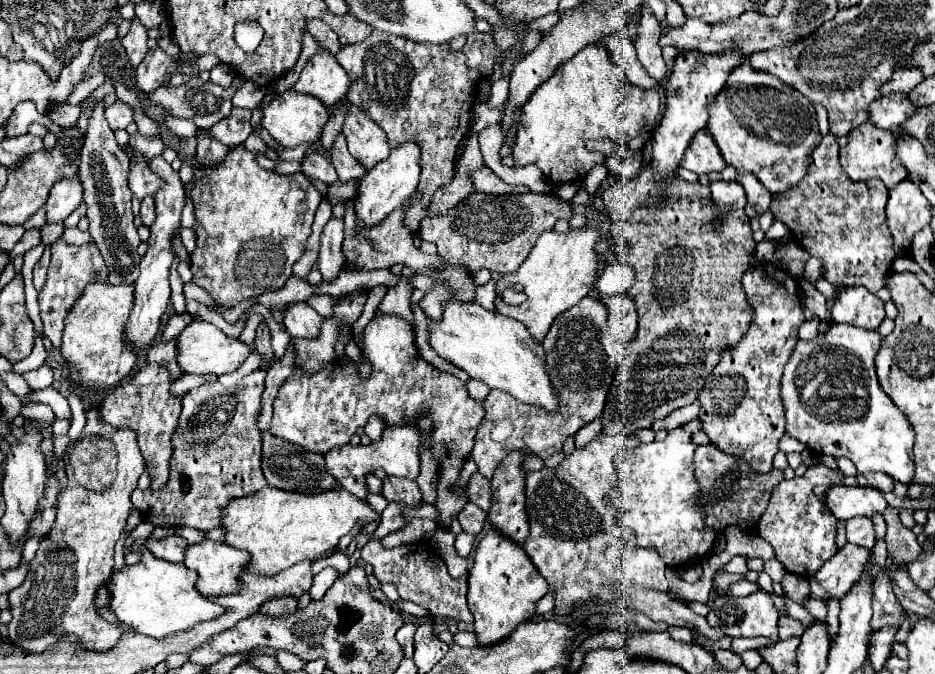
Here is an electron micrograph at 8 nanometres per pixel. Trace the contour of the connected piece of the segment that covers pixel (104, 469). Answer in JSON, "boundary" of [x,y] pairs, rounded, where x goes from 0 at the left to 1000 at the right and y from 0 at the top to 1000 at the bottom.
{"boundary":[[[99,601],[93,613],[93,628],[84,651],[76,654],[70,669],[72,720],[67,728],[61,731],[61,746],[59,746],[61,770],[55,788],[48,797],[44,797],[40,823],[33,832],[25,868],[10,880],[12,912],[14,912],[10,924],[10,948],[18,960],[25,960],[31,969],[44,969],[72,942],[84,945],[91,960],[97,960],[99,966],[108,966],[108,969],[125,957],[129,945],[127,927],[114,924],[99,901],[99,889],[102,889],[102,877],[119,853],[121,820],[123,820],[121,815],[136,776],[138,758],[142,752],[140,731],[147,726],[147,711],[151,708],[153,699],[155,699],[155,681],[149,669],[144,639],[138,634],[119,634],[117,628],[110,628],[110,622],[106,622],[106,601]]]}

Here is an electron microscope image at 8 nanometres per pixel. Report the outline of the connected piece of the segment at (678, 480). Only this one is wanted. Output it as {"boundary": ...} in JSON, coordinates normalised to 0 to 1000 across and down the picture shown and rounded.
{"boundary":[[[724,634],[709,654],[662,672],[658,681],[660,714],[649,740],[660,758],[660,776],[679,791],[681,812],[698,812],[713,841],[728,841],[756,826],[767,800],[765,785],[754,776],[752,752],[745,746],[750,731],[741,690],[743,666],[739,642]]]}

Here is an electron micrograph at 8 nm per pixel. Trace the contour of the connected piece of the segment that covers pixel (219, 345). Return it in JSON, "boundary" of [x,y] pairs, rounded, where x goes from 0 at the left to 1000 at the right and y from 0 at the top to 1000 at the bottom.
{"boundary":[[[204,476],[189,500],[189,539],[191,539],[194,550],[200,556],[247,553],[247,550],[256,547],[256,542],[266,530],[266,524],[268,521],[260,506],[243,500],[230,482],[219,479],[219,476]]]}

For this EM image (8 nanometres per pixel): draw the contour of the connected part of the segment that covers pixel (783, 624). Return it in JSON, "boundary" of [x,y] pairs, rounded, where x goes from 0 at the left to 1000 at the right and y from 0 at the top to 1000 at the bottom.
{"boundary":[[[835,912],[833,915],[833,948],[842,948],[842,945],[855,945],[859,939],[859,927],[844,915],[844,912]]]}

